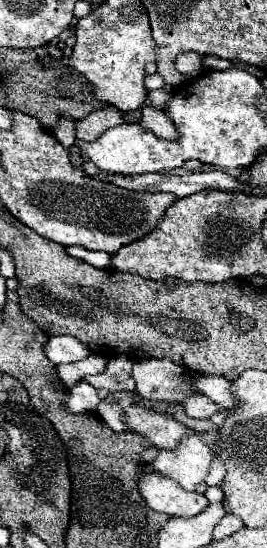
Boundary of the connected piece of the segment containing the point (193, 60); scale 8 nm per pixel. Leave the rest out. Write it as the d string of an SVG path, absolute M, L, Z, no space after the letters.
M181 53L181 55L175 59L175 69L177 69L179 73L199 75L199 73L203 71L201 55L197 55L197 53Z

